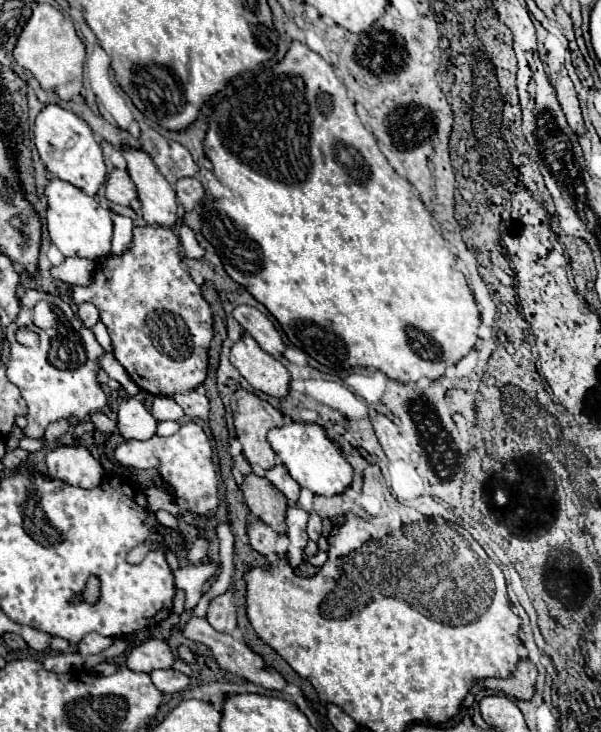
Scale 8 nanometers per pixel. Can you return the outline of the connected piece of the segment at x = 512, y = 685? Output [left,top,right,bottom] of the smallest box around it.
[486,659,536,699]

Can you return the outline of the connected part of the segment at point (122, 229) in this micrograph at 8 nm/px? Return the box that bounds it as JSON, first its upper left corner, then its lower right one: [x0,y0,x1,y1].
[112,213,132,255]

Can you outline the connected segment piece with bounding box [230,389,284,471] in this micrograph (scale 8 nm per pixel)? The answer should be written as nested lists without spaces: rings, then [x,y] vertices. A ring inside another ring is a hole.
[[[238,389],[232,399],[230,399],[230,407],[232,407],[232,417],[234,417],[234,427],[236,427],[236,437],[242,443],[242,453],[244,457],[250,461],[250,465],[258,465],[260,469],[270,469],[276,465],[276,455],[270,447],[270,443],[266,441],[266,433],[272,427],[282,427],[284,425],[284,415],[282,411],[274,409],[268,401],[256,397],[254,393],[248,393],[244,389]]]

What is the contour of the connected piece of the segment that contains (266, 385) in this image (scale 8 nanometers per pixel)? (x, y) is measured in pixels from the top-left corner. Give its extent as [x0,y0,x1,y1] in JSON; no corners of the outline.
[230,333,288,397]

